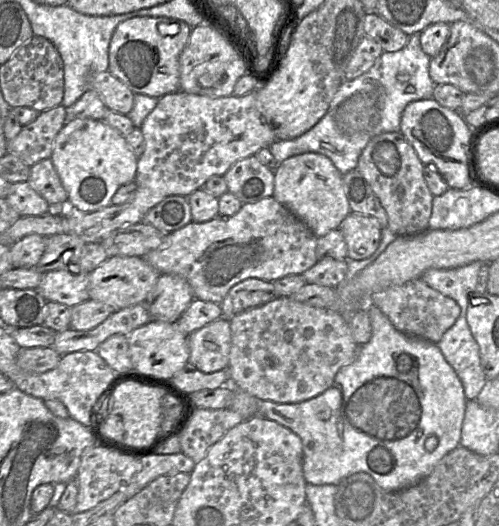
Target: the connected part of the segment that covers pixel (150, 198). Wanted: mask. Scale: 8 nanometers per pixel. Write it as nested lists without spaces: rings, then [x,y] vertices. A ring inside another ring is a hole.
[[[178,90],[176,92],[167,93],[159,98],[159,101],[156,107],[149,113],[149,115],[145,118],[144,122],[140,127],[144,138],[145,138],[145,150],[143,154],[138,158],[137,161],[137,173],[135,176],[135,183],[136,183],[136,191],[135,195],[132,200],[127,201],[126,203],[120,205],[110,205],[108,207],[102,208],[96,211],[81,211],[81,210],[74,210],[70,209],[69,205],[67,205],[67,210],[64,214],[69,219],[69,231],[68,234],[74,234],[82,239],[85,243],[94,243],[94,242],[101,242],[104,238],[106,238],[111,232],[114,230],[130,225],[142,222],[144,216],[147,212],[161,202],[164,198],[170,195],[181,195],[188,197],[194,191],[204,188],[204,184],[206,181],[212,176],[224,176],[225,173],[230,169],[230,167],[237,162],[238,160],[250,157],[255,155],[259,150],[263,148],[268,148],[274,142],[277,141],[277,138],[270,128],[270,126],[266,123],[265,119],[261,115],[261,113],[256,108],[256,99],[255,99],[255,90],[249,92],[244,96],[226,96],[226,97],[211,97],[208,95],[200,95],[200,94],[193,94],[184,92],[182,90]]]

